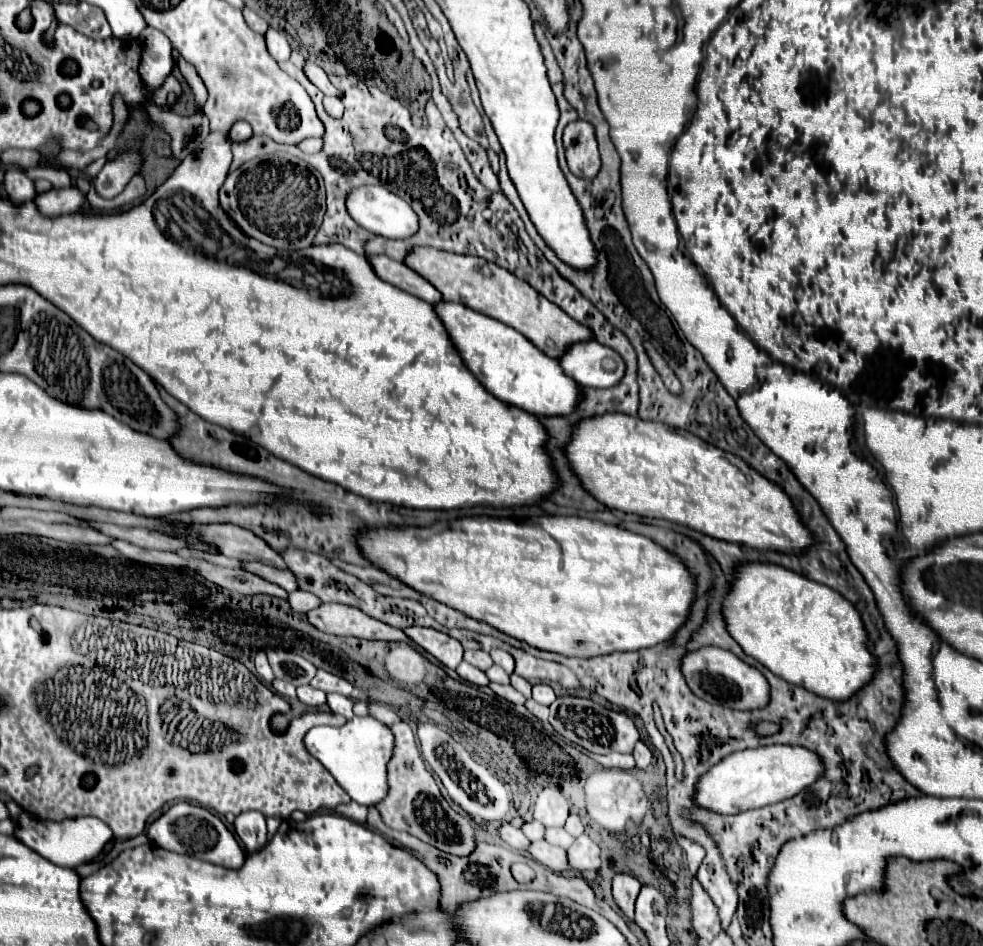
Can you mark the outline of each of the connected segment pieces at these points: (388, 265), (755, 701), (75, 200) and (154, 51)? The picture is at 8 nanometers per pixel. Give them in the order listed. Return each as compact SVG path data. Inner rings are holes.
M371 256L369 262L381 280L385 280L429 304L439 304L443 300L443 296L423 276L419 276L415 270L407 268L403 262L391 260L387 256Z
M707 646L697 652L687 652L683 658L683 674L689 688L711 704L721 704L733 710L761 710L769 702L771 690L763 674L723 648Z
M69 186L69 188L61 188L61 190L53 188L49 192L37 194L33 202L43 216L55 218L55 216L77 212L85 202L85 196L75 186Z
M145 28L141 38L145 40L143 40L143 60L141 60L139 72L141 72L145 86L155 88L173 70L171 40L155 28Z

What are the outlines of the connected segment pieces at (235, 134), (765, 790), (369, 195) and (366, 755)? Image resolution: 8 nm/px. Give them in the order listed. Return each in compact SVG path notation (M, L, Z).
M235 122L233 128L231 128L231 132L229 132L229 138L233 142L243 142L249 136L251 136L251 126L247 122Z
M773 744L759 746L753 750L741 750L729 754L713 766L697 784L695 802L705 810L719 814L737 814L749 808L761 808L767 804L783 802L799 792L803 792L811 782L823 776L823 758L805 746Z
M361 186L353 190L347 196L347 210L359 226L383 238L403 240L403 238L411 238L419 230L419 216L415 214L415 210L411 210L411 204L399 198L397 194L387 192L383 186Z
M353 716L345 726L315 726L305 736L307 750L333 774L351 800L375 806L387 796L387 762L391 760L395 736L391 728L373 716Z

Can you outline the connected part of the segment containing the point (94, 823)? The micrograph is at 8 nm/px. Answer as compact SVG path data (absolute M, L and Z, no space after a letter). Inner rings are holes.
M21 812L21 816L17 818L15 836L19 840L23 840L23 844L27 842L27 846L31 850L35 850L43 858L51 860L53 864L65 866L65 868L77 868L77 866L97 858L103 852L105 844L111 840L113 832L111 832L111 828L107 828L107 824L103 820L99 820L95 816L71 818L71 820L63 820L63 822L49 822L49 820L31 818L31 814Z

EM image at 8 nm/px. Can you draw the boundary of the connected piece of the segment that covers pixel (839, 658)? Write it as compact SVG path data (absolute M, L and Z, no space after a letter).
M747 564L739 568L737 580L731 594L723 602L723 616L729 634L739 642L739 646L767 666L779 678L803 686L821 698L831 698L833 702L845 702L855 690L861 690L875 676L875 656L867 646L867 630L859 612L843 598L835 594L829 586L817 584L805 576L785 570L775 564Z

